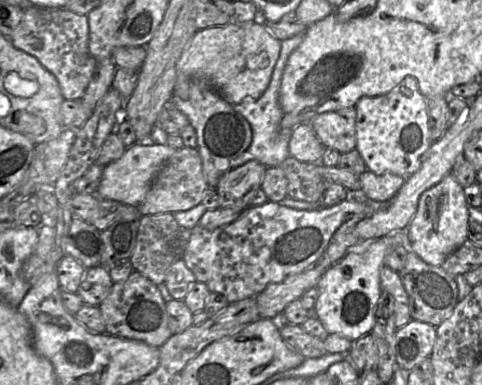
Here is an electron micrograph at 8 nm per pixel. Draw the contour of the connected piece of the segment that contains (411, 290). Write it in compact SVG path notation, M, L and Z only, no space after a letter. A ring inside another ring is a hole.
M409 251L404 268L398 272L408 294L412 319L431 324L436 328L453 313L458 300L458 285L455 277L441 266L424 262L415 252Z

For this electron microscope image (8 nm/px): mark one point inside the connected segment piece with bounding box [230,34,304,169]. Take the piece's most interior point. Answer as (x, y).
(269, 146)

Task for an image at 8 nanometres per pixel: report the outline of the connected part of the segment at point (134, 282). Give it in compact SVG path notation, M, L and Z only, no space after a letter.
M133 270L126 280L114 283L98 307L106 334L142 341L153 347L160 347L173 335L167 322L166 303L157 285L138 271Z

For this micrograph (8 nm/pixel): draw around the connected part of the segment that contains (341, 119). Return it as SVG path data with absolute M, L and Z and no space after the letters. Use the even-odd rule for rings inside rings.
M355 107L318 114L309 125L324 147L334 148L341 154L356 147Z

